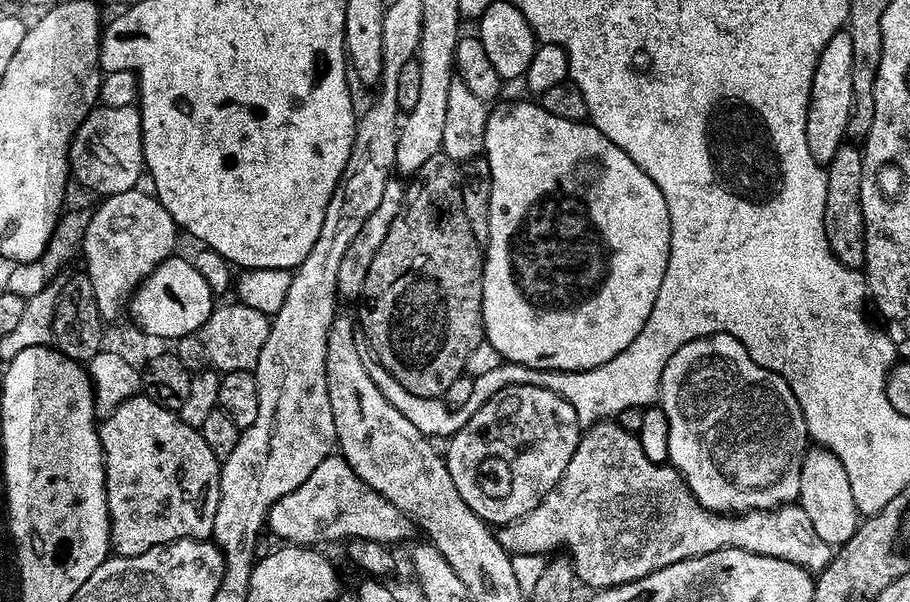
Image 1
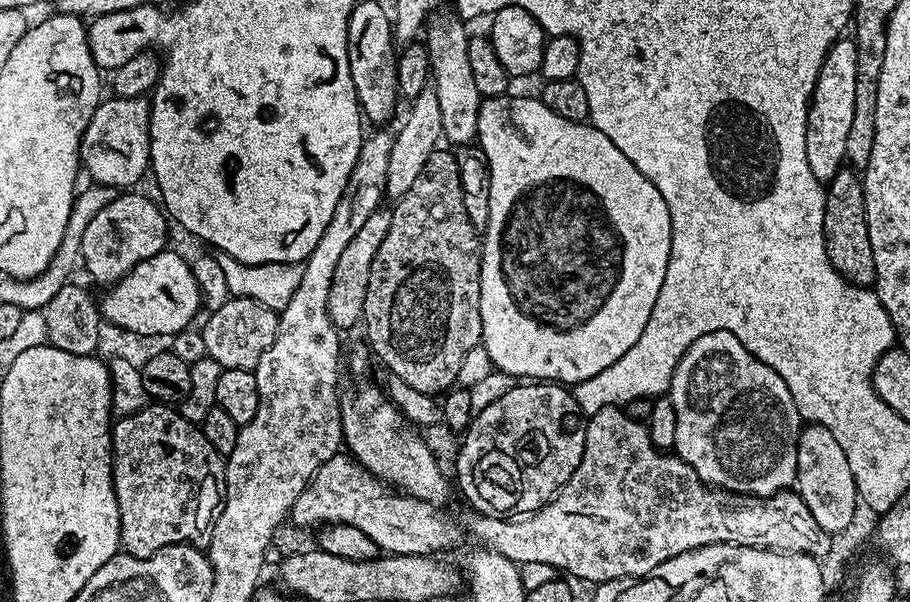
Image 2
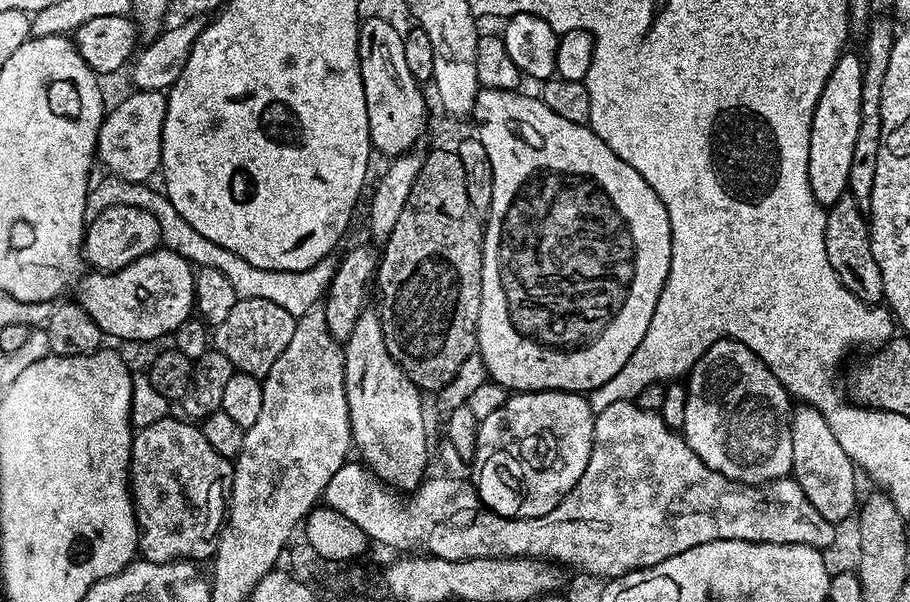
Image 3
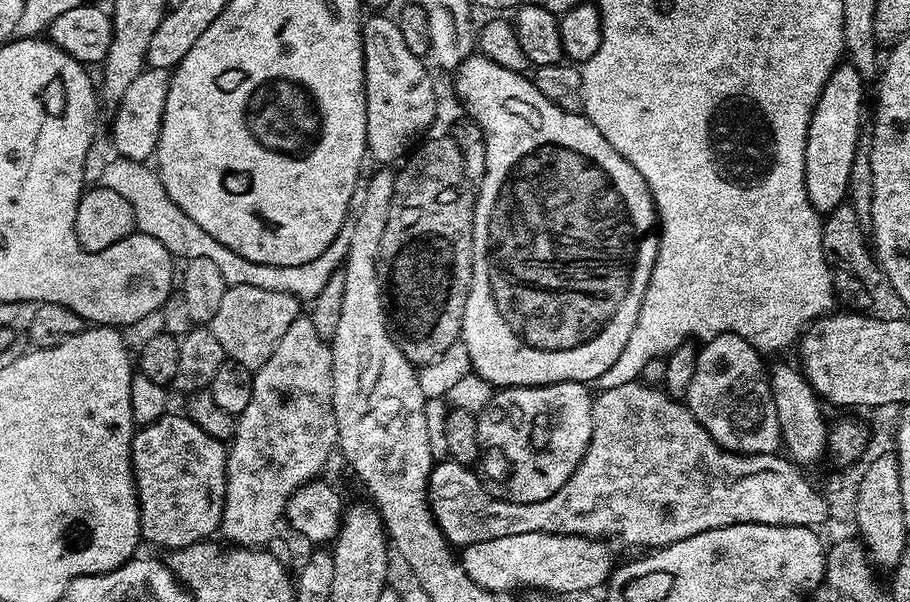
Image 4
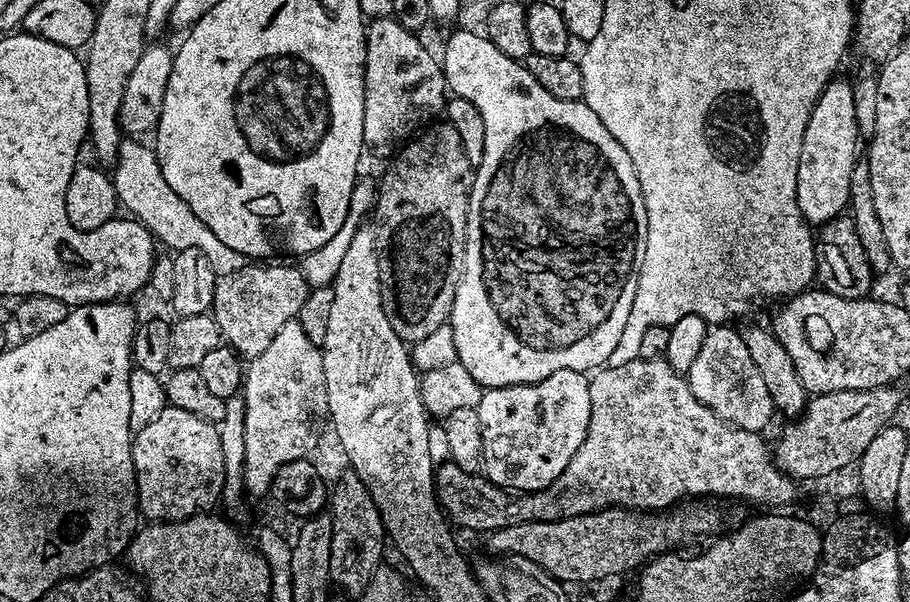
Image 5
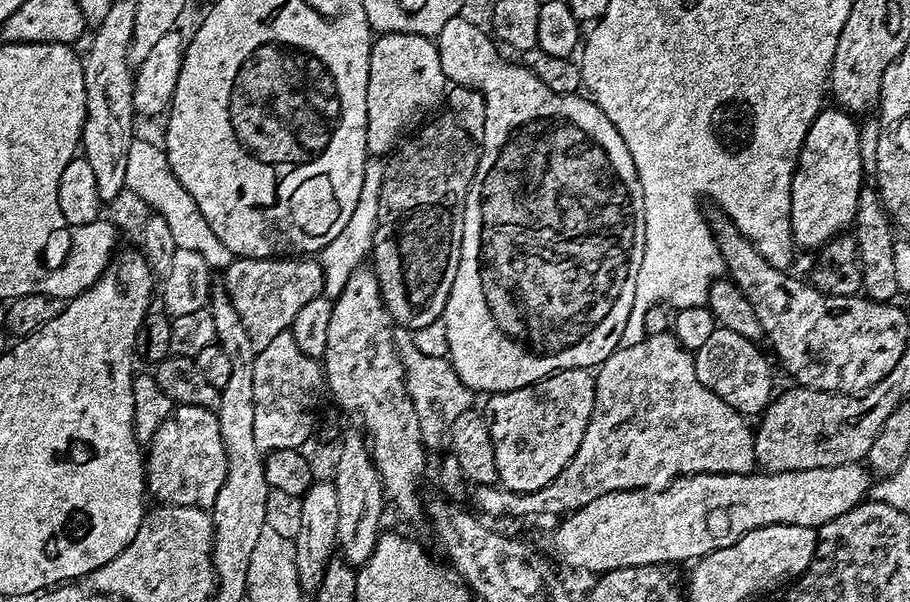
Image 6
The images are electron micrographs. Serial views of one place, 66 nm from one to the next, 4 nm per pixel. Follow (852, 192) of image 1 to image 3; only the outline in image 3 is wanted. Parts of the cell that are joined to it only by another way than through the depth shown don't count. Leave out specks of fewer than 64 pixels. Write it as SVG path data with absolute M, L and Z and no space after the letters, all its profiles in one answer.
M851 194L840 195L839 198L827 205L826 218L826 258L830 258L830 266L838 274L841 282L861 300L876 302L881 299L884 287L882 274L878 270L878 262L874 262L874 250L868 233L869 221L861 201Z

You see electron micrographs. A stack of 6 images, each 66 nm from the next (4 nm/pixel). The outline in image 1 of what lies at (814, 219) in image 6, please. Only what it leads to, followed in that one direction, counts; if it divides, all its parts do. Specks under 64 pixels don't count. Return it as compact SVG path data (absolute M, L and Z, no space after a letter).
M841 30L826 42L822 54L818 58L818 66L814 70L812 89L808 99L808 117L806 118L806 146L810 146L810 154L820 164L827 165L838 154L841 144L845 143L848 136L848 119L850 118L850 106L852 105L852 87L850 86L850 66L854 66L854 54L850 43L850 34L847 30Z

